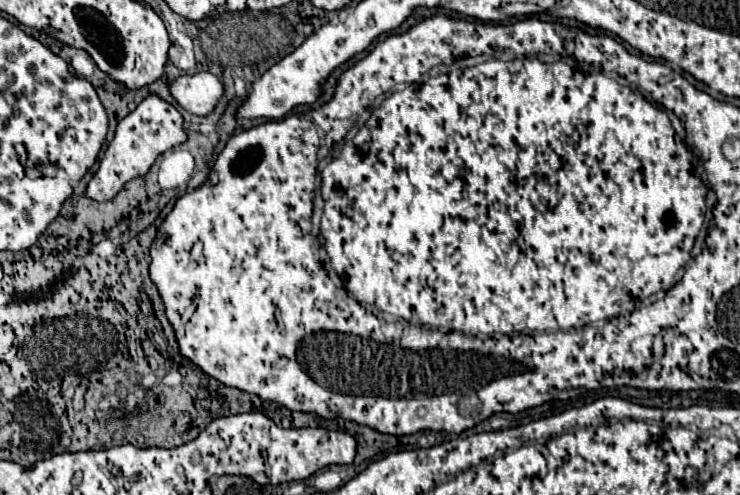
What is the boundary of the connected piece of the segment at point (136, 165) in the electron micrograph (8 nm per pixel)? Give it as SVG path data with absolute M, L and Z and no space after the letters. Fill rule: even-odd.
M149 95L145 101L141 101L137 105L135 111L131 111L127 117L123 117L117 125L115 137L109 143L101 163L99 163L99 171L93 175L89 187L87 187L87 195L91 199L99 199L99 201L109 201L117 195L117 191L131 179L147 175L147 171L151 169L151 165L155 163L155 159L175 147L187 141L187 131L183 127L183 117L181 113L167 101L163 101L157 95Z

